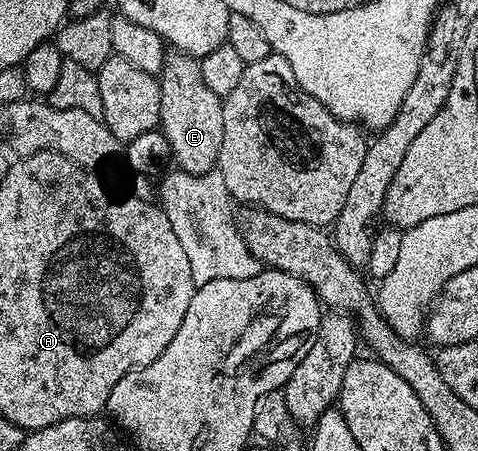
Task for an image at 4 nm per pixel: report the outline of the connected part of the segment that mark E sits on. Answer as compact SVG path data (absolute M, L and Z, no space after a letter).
M165 52L162 71L158 74L160 82L160 124L166 143L170 143L172 161L187 173L208 173L217 168L216 160L222 147L222 107L224 102L202 80L202 67L199 60L188 53Z

